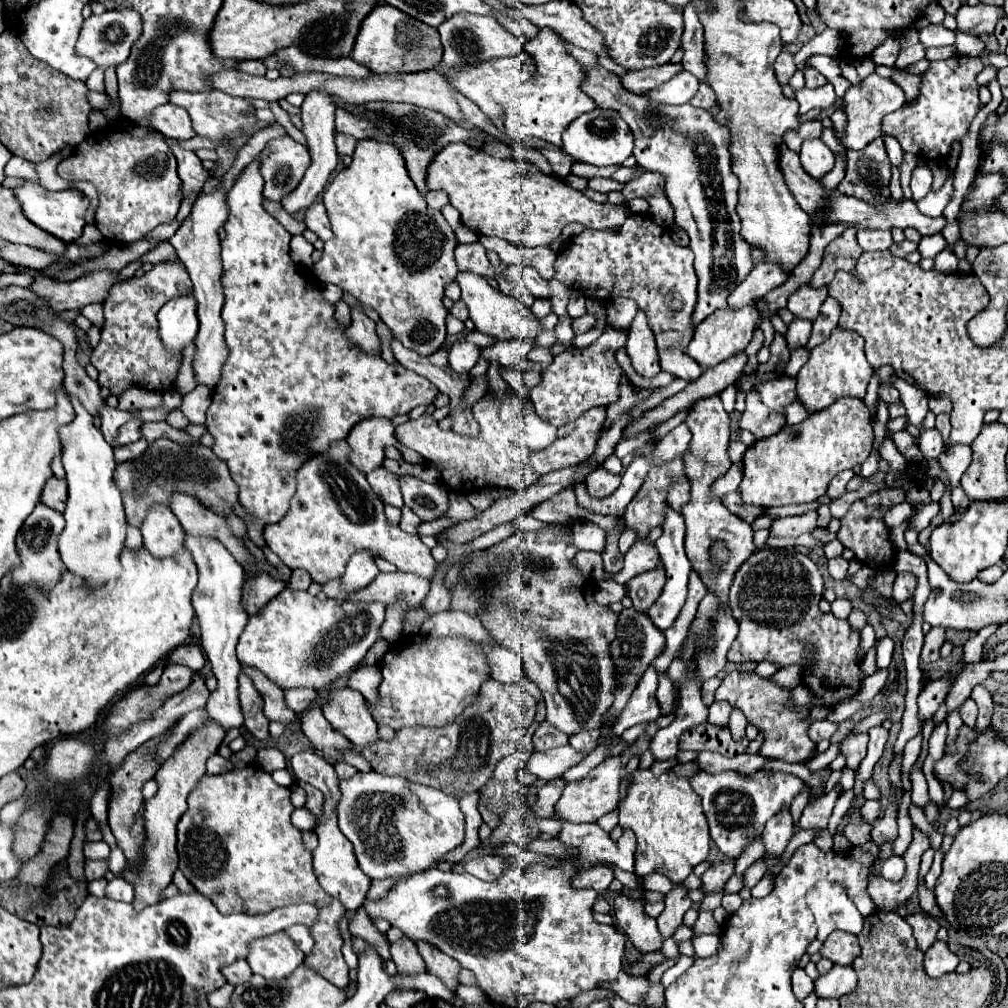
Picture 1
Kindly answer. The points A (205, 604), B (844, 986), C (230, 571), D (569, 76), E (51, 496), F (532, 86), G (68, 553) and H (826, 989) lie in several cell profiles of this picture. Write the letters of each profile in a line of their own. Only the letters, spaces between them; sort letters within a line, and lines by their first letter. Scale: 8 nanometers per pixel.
A C
B H
D F
E
G

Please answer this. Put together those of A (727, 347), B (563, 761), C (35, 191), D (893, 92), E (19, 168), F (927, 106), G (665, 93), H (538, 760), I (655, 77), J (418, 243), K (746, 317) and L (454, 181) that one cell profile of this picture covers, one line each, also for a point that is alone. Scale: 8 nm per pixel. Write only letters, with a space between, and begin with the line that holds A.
A K
B H
C
D
E
F
G
I
J
L

